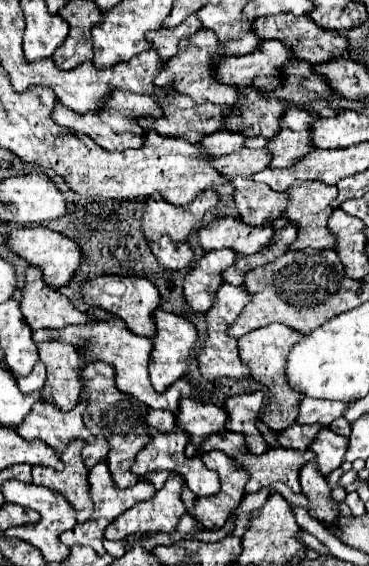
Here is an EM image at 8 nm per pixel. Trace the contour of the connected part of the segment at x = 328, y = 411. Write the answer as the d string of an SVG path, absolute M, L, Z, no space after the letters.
M308 397L300 403L300 413L296 423L298 425L322 425L328 427L334 419L342 417L348 405L342 405L340 401L310 401Z

